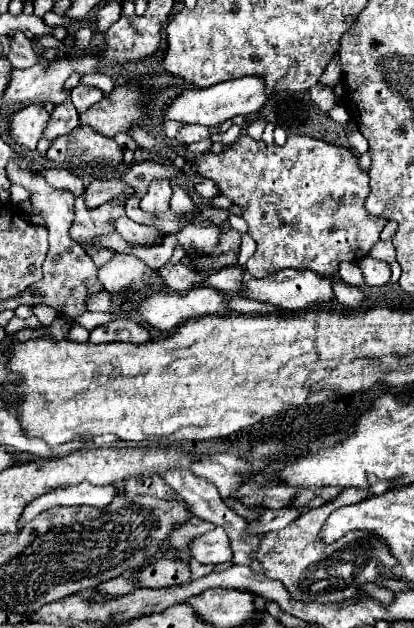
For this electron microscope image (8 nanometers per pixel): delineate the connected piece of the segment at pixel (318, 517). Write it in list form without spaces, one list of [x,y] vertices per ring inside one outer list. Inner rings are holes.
[[[382,482],[370,488],[344,488],[332,502],[304,512],[298,520],[294,520],[294,524],[288,524],[278,532],[264,534],[256,556],[258,560],[262,560],[266,576],[280,580],[294,598],[308,602],[344,602],[348,598],[354,598],[362,584],[380,580],[384,572],[380,572],[382,568],[378,568],[378,560],[394,560],[390,548],[384,546],[380,536],[376,536],[374,532],[348,532],[340,540],[326,544],[320,538],[320,530],[334,510],[362,502],[370,496],[384,494],[392,488],[392,484],[394,482]]]

